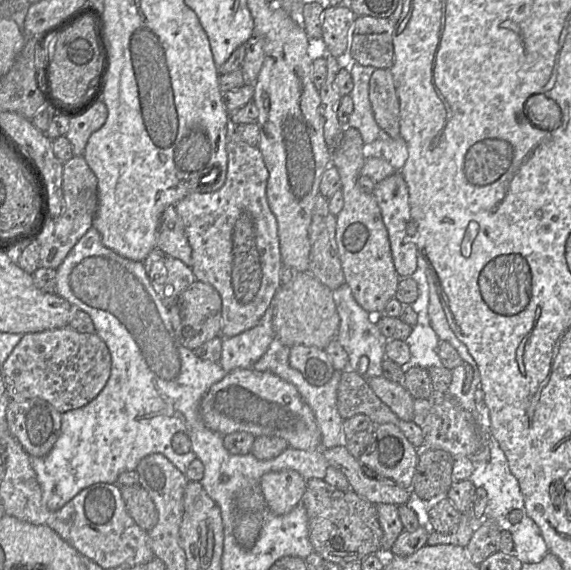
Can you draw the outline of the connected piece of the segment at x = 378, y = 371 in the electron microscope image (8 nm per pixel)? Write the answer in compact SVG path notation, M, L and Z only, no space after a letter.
M347 284L334 290L333 299L340 318L336 340L349 356L349 369L363 378L382 376L382 362L385 359L385 344L388 341L378 329L372 315L365 311L354 299Z

